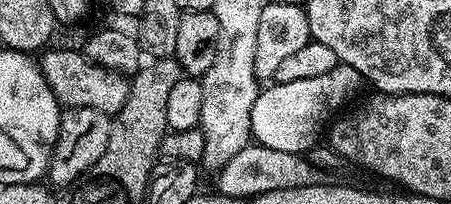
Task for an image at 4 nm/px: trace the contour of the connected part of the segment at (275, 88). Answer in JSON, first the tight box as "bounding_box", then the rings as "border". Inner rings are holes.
{"bounding_box":[250,63,363,155],"border":[[[339,63],[328,73],[321,77],[308,77],[304,81],[288,81],[287,83],[271,82],[259,90],[256,97],[256,105],[252,105],[252,121],[250,122],[250,134],[253,142],[260,147],[279,150],[280,153],[292,153],[302,155],[309,152],[319,142],[318,134],[327,130],[331,122],[333,111],[341,112],[346,102],[358,91],[358,86],[363,86],[362,75],[356,69],[352,69],[346,63]]]}

